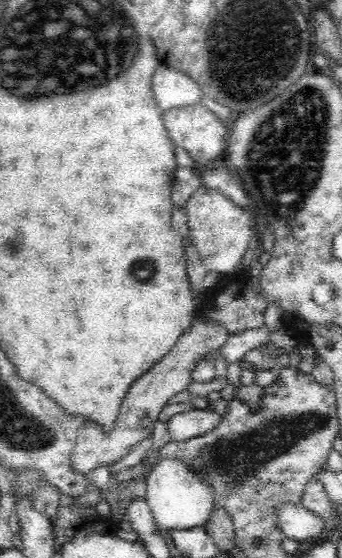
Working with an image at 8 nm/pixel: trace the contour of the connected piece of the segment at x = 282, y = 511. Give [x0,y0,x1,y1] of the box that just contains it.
[279,504,325,541]

